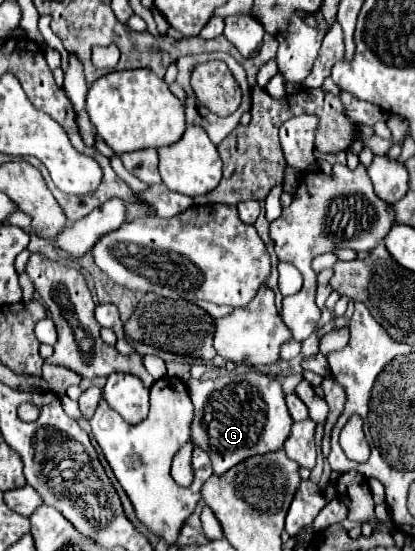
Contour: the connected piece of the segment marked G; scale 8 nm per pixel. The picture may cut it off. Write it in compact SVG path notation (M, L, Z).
M259 370L229 372L229 374L213 378L213 380L189 380L187 390L189 390L189 396L195 404L191 438L197 446L201 446L203 450L209 452L215 474L225 474L229 468L233 468L235 464L239 464L241 460L245 460L249 456L281 450L285 440L289 438L293 420L291 420L289 410L285 406L285 394L281 390L281 384L271 374L263 374Z

